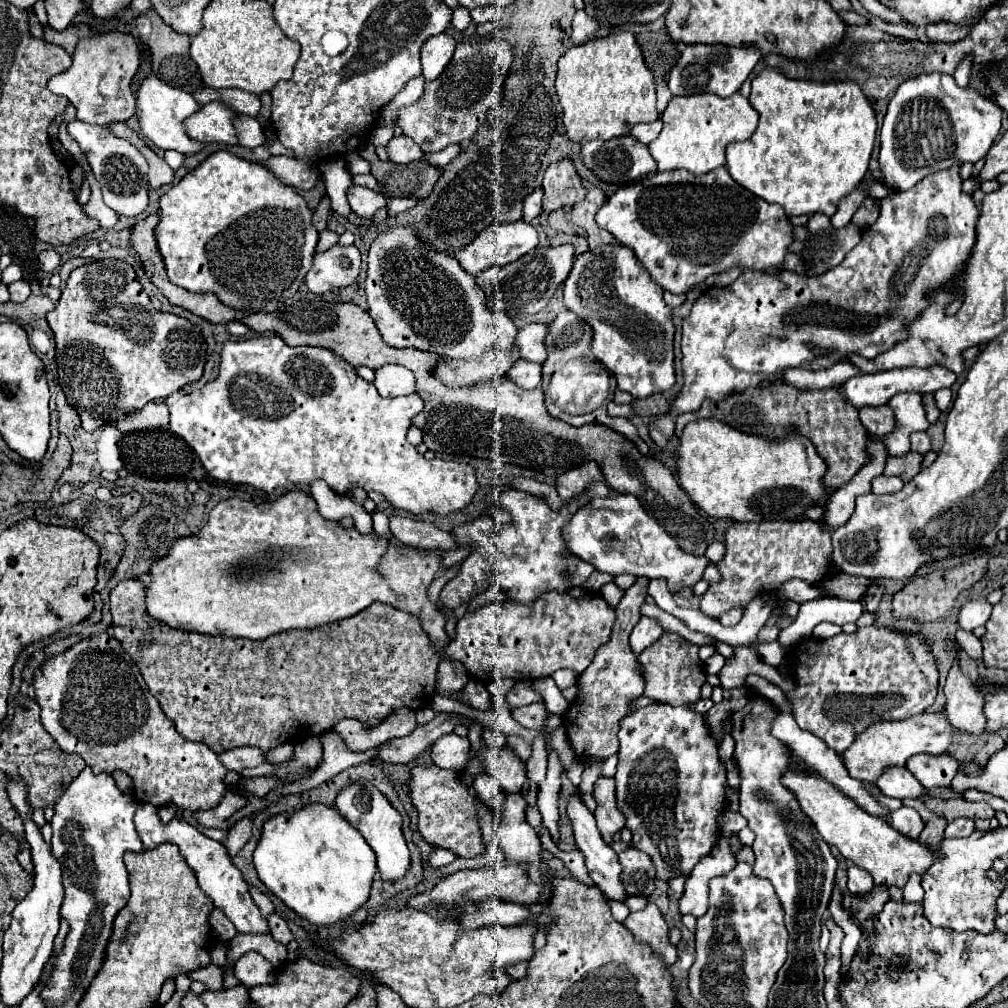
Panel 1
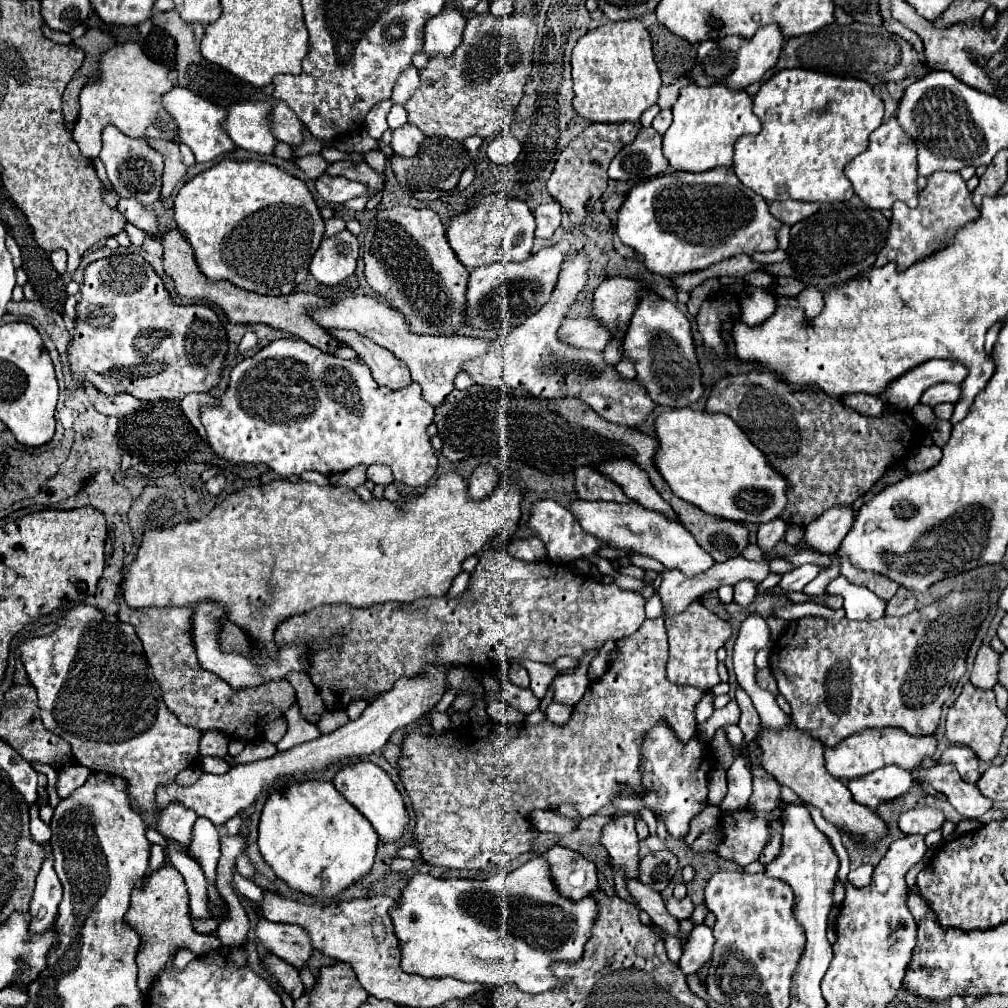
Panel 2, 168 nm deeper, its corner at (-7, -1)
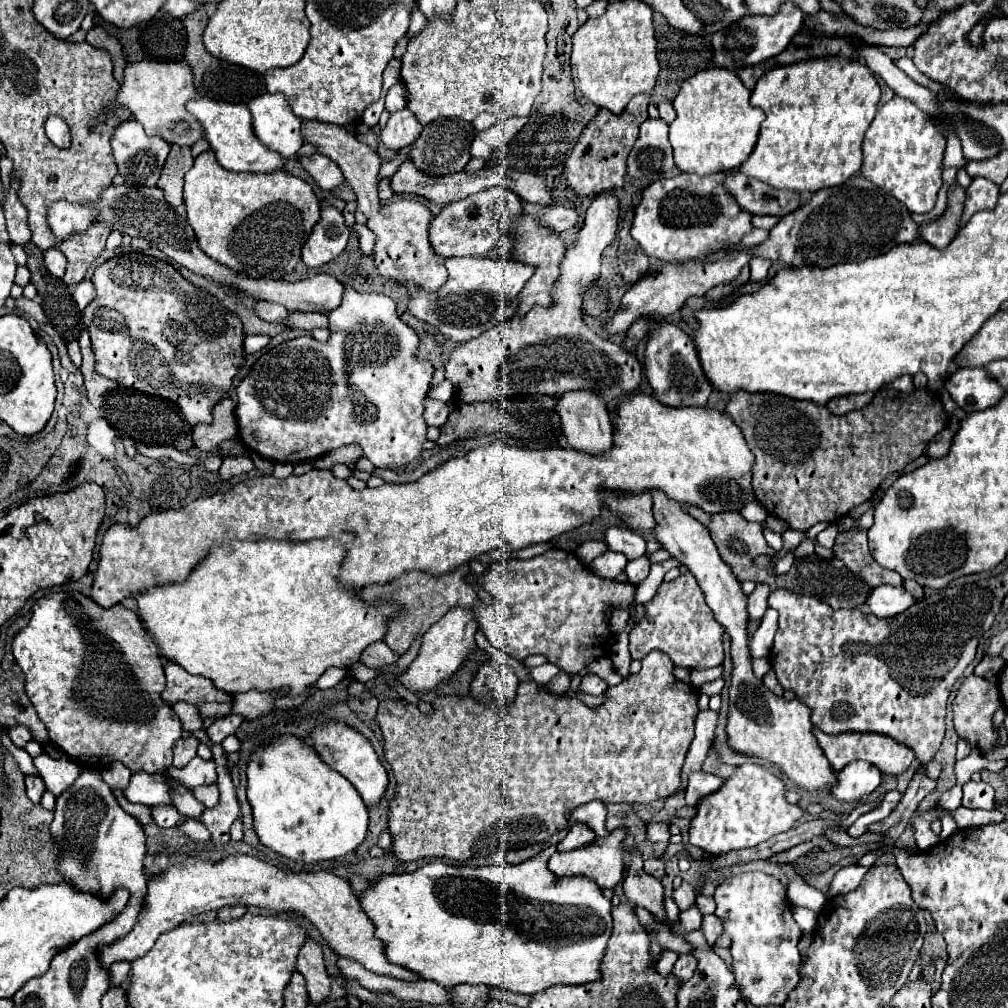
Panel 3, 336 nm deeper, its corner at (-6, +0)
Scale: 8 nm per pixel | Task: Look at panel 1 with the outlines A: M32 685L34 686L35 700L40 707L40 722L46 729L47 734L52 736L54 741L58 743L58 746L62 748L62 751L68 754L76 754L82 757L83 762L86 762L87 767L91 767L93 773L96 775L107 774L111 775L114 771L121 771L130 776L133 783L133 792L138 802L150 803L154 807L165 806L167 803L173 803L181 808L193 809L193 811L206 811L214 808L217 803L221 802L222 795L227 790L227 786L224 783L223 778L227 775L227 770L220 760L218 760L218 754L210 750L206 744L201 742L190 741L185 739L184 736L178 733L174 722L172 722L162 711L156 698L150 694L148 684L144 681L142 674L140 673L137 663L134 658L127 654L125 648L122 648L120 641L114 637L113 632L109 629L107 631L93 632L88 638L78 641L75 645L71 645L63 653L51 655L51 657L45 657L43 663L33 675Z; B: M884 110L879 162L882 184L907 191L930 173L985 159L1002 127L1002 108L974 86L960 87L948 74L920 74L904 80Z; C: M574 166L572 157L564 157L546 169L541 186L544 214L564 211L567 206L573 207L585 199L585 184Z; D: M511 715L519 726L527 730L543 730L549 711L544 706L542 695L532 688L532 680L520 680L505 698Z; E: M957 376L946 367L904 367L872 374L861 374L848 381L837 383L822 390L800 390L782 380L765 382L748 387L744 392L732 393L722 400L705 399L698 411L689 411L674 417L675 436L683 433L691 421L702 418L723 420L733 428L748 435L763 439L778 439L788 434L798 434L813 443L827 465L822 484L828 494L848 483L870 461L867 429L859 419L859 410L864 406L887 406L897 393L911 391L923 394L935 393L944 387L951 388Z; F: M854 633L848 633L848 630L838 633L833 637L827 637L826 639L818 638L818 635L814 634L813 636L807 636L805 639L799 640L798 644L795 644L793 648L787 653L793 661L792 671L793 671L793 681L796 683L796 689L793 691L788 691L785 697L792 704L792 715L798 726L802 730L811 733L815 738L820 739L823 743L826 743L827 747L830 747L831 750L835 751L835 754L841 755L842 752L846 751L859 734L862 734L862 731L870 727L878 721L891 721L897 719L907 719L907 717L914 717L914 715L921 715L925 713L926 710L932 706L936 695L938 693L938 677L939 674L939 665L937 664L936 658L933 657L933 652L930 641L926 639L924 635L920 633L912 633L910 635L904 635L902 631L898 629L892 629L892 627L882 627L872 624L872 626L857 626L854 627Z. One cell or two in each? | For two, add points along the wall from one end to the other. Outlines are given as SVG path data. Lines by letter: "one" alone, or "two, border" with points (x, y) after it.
A: one
B: one
C: one
D: two, border (542, 702), (516, 706), (511, 710)
E: two, border (844, 382), (841, 386), (842, 395), (848, 402), (859, 409)
F: one

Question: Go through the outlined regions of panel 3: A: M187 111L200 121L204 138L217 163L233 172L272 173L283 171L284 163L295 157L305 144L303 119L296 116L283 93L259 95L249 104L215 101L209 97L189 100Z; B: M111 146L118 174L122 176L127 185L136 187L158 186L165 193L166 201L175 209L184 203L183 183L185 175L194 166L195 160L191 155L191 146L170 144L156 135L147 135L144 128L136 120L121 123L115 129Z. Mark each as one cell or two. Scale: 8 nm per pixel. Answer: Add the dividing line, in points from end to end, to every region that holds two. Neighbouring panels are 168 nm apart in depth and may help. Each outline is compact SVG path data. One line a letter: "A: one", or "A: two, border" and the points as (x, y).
A: two, border (247, 104), (252, 130), (256, 137), (264, 145), (277, 150), (286, 160)
B: two, border (171, 144), (157, 179), (157, 185)

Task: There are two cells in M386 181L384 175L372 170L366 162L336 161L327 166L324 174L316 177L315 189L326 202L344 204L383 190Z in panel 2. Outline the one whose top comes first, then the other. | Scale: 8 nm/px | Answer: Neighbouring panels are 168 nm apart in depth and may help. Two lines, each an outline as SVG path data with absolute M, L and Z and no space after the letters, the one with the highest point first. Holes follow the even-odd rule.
M336 161L327 166L325 173L330 176L343 176L346 179L361 182L370 188L371 192L383 190L386 183L384 175L380 175L377 171L367 165L366 162L355 164L351 161Z
M327 173L316 177L315 186L317 192L326 202L344 204L348 200L361 196L370 196L370 188L361 182L355 182L343 176L330 176Z

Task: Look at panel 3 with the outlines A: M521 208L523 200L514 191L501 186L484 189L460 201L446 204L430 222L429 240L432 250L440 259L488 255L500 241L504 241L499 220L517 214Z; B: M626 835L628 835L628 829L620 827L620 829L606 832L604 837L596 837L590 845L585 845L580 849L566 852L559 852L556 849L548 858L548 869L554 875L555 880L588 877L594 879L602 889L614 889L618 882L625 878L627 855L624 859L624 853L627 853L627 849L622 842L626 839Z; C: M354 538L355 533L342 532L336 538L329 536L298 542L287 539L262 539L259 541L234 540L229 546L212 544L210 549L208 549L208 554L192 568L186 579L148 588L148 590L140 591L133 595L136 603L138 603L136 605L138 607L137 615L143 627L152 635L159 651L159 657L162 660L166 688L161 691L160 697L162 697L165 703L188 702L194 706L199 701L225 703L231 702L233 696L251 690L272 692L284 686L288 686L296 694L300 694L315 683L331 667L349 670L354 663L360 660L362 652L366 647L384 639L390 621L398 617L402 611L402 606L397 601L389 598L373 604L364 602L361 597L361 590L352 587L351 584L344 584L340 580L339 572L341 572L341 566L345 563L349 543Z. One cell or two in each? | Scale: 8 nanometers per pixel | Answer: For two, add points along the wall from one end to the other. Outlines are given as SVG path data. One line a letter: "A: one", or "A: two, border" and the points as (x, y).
A: one
B: one
C: two, border (161, 658), (179, 664), (191, 674), (205, 677), (218, 690), (232, 696)

